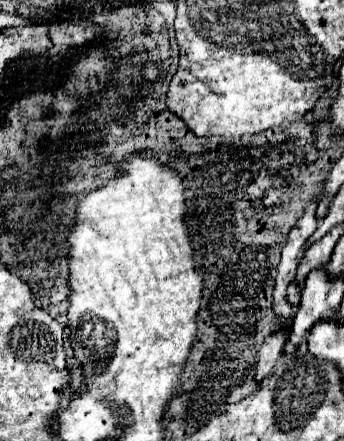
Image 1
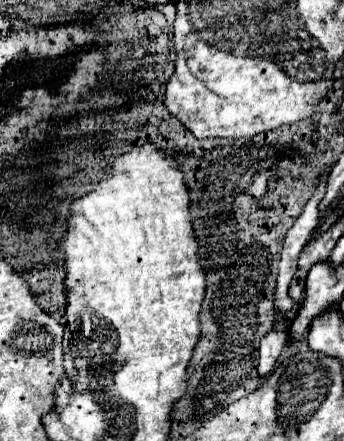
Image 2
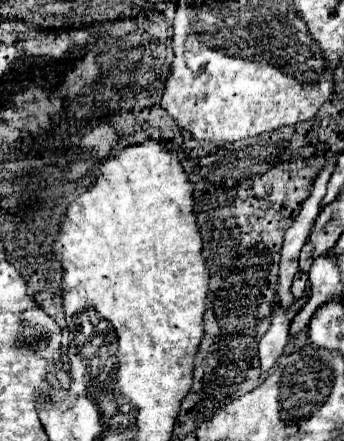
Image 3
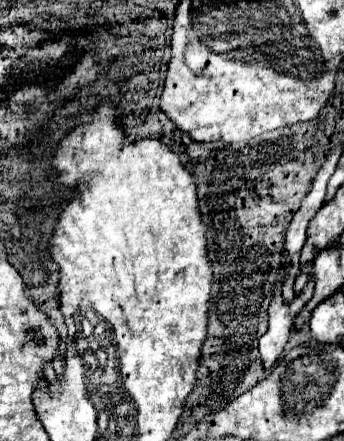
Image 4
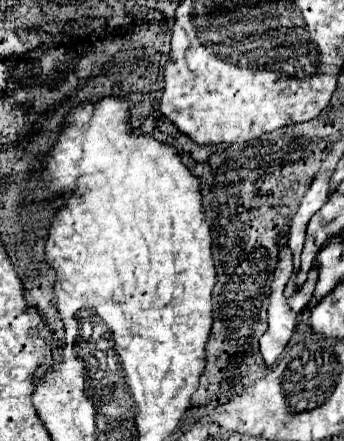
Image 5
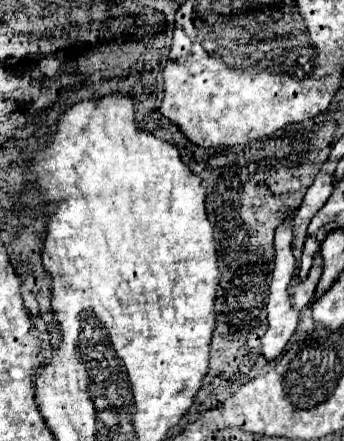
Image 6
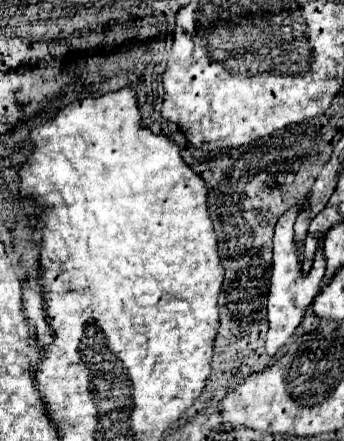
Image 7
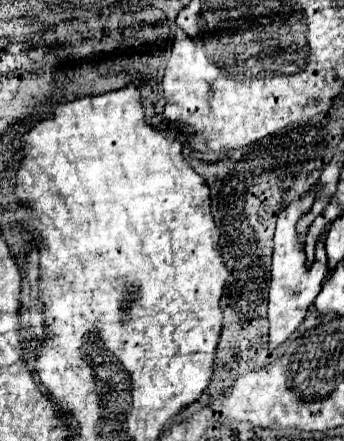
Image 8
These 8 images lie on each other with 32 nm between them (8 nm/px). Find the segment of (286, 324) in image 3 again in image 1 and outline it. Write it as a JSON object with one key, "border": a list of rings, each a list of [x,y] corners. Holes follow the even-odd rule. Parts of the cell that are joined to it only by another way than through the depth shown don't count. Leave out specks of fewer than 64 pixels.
{"border":[[[276,332],[276,334],[268,336],[266,344],[260,348],[260,354],[258,354],[260,358],[258,358],[258,364],[256,364],[256,382],[262,382],[264,378],[270,376],[276,360],[282,354],[284,342],[286,342],[286,334],[284,332]]]}

